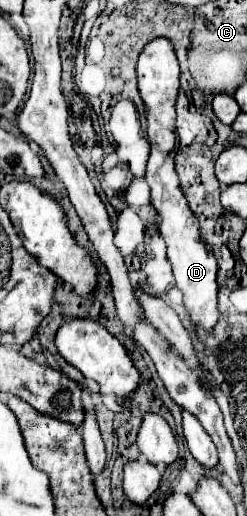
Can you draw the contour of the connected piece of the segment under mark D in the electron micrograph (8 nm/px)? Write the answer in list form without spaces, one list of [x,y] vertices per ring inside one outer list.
[[[157,37],[149,41],[137,63],[137,77],[139,77],[139,93],[145,101],[145,107],[149,111],[149,127],[147,137],[151,141],[151,155],[147,163],[145,181],[151,187],[151,201],[153,207],[163,217],[163,223],[159,227],[161,237],[167,243],[167,257],[173,265],[175,285],[183,293],[183,305],[189,313],[189,321],[195,329],[203,329],[205,335],[211,335],[213,327],[219,321],[219,309],[217,309],[217,261],[213,253],[207,251],[205,243],[199,235],[199,223],[195,215],[191,213],[185,197],[179,189],[179,179],[173,165],[175,155],[175,99],[179,91],[179,63],[175,55],[173,41],[167,37]]]

